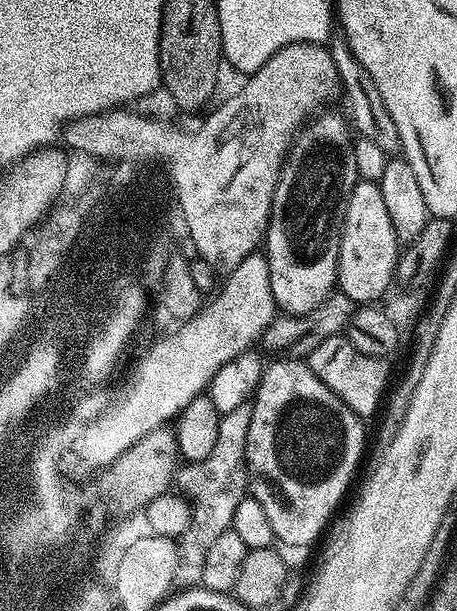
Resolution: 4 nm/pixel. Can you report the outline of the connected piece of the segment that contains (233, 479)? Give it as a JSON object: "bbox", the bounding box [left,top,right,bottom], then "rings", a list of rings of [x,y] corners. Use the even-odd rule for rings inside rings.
{"bbox":[175,402,253,589],"rings":[[[253,402],[239,405],[237,409],[232,409],[232,413],[221,416],[220,433],[216,433],[216,441],[220,441],[220,445],[215,445],[212,453],[208,453],[208,461],[200,461],[200,465],[187,462],[186,473],[192,479],[196,475],[196,491],[192,493],[191,506],[200,507],[194,509],[192,515],[192,529],[187,529],[180,540],[180,554],[178,557],[178,568],[176,569],[175,584],[182,589],[193,589],[202,582],[202,574],[204,573],[204,557],[208,557],[208,549],[212,549],[212,545],[216,542],[216,537],[220,537],[220,533],[231,530],[234,518],[236,517],[236,508],[240,506],[240,501],[247,498],[248,495],[248,472],[246,470],[246,446],[248,445],[248,425],[252,421]]]}

